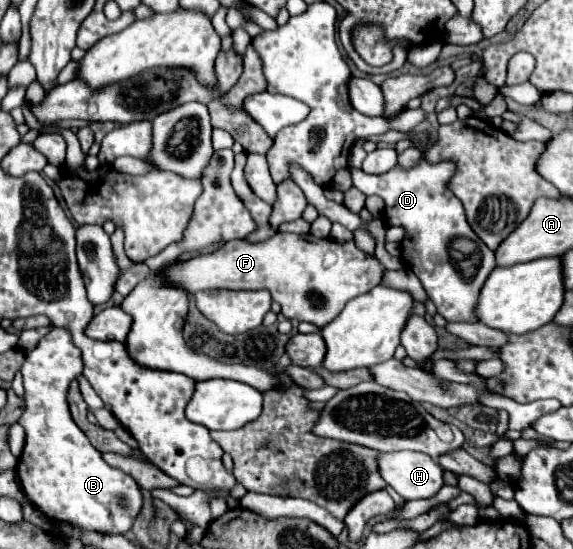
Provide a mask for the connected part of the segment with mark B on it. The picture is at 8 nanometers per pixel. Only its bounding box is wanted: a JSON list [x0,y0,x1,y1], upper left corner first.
[18,327,142,533]

